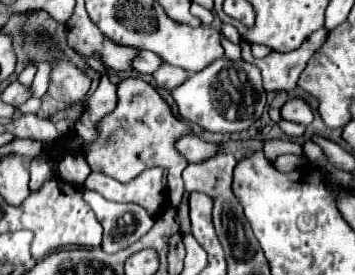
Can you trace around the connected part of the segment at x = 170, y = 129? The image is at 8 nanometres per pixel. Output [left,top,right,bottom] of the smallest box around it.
[68,79,190,207]

